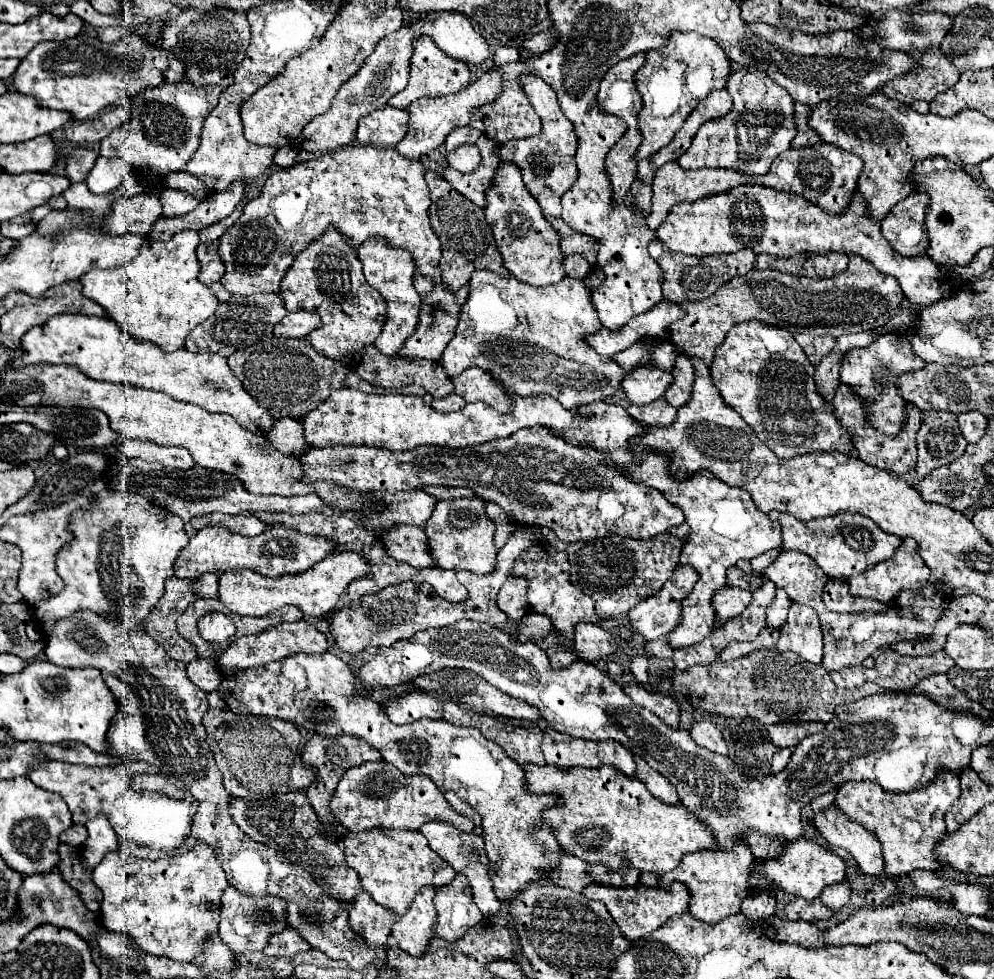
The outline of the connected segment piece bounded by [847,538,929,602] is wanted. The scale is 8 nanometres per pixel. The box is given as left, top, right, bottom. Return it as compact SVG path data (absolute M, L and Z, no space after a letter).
M911 538L903 540L903 544L899 546L899 550L893 554L891 560L879 562L875 566L871 566L871 570L865 570L863 574L853 574L847 580L853 596L871 598L871 600L879 600L879 602L893 602L901 594L901 590L921 590L923 586L927 586L927 582L929 582L929 570L921 562L921 558L917 554L917 544Z

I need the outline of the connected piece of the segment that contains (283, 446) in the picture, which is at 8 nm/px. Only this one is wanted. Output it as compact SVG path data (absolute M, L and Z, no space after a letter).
M275 420L273 428L267 434L267 440L271 446L275 446L279 452L283 454L291 454L297 456L301 454L305 448L309 448L303 442L303 430L301 430L301 422L299 420Z

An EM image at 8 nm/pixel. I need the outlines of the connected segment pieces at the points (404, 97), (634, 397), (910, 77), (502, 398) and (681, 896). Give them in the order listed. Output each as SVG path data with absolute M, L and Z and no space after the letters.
M423 34L421 38L415 40L413 44L413 56L411 56L411 70L409 70L409 84L405 90L401 90L399 94L395 94L387 106L391 108L399 108L405 110L413 100L425 98L425 96L443 96L443 94L453 94L459 92L461 88L465 88L471 82L471 70L467 66L467 62L451 58L449 54L445 54L427 34Z
M635 368L623 382L623 390L631 404L651 404L661 398L667 386L673 384L673 374L667 370Z
M931 46L925 50L911 48L907 54L915 56L919 62L917 70L911 70L903 76L897 76L883 84L883 94L887 98L897 98L899 102L911 104L913 100L927 100L931 102L937 94L949 90L957 80L959 74L951 62L941 54L939 48Z
M467 368L463 374L455 376L453 384L455 392L465 402L485 402L501 414L509 414L513 408L513 400L507 396L507 392L479 368Z
M593 882L583 890L583 894L591 900L601 900L607 906L609 914L613 916L613 920L621 928L621 934L627 940L637 940L637 938L653 932L661 924L665 924L667 918L689 912L689 902L691 902L691 892L683 882L675 882L669 888L663 888L663 886L651 888L651 886L643 886L643 884L613 888L613 886L603 886L603 884Z

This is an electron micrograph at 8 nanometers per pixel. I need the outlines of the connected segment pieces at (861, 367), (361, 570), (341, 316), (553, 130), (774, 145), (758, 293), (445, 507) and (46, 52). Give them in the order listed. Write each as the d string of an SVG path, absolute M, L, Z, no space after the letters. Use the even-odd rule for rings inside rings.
M887 332L867 348L851 348L841 358L839 374L841 374L841 382L851 384L853 390L861 398L871 402L871 410L869 410L869 416L867 416L867 418L871 418L871 424L877 430L881 430L889 436L895 436L901 430L903 406L905 406L905 400L901 398L899 390L897 390L897 378L903 372L919 370L923 366L925 366L925 362L921 358L915 358L915 354L911 354L911 346L907 346L905 334Z
M353 552L329 554L327 558L323 558L323 562L319 562L319 566L313 566L303 574L285 574L279 578L267 578L245 568L227 570L223 576L219 576L219 600L231 612L241 616L263 616L285 604L301 608L301 612L307 616L325 616L335 608L339 596L347 590L349 582L363 574L369 574L369 566L359 554Z
M335 230L303 250L303 254L295 258L295 264L281 280L279 296L283 298L285 310L291 314L287 314L275 326L275 336L305 338L313 330L307 338L319 354L345 366L355 366L359 360L359 350L367 342L375 342L385 322L385 300L375 288L367 284L361 268L363 266L357 258L357 252L351 250L351 246L347 246L343 236L335 234ZM315 314L321 318L321 326Z
M523 74L523 78L519 78L519 84L521 84L523 94L531 102L531 106L535 108L535 112L541 116L543 128L533 138L513 140L513 142L503 144L501 146L501 160L515 162L521 168L525 186L531 190L533 198L543 208L543 214L559 218L561 216L561 196L565 194L565 190L569 190L575 184L575 176L577 176L577 168L575 168L577 136L573 130L573 124L565 118L565 114L559 108L555 90L547 82L543 82L537 76Z
M753 66L733 72L727 80L727 92L733 98L733 108L723 118L705 122L693 138L691 148L677 158L683 170L697 168L725 168L743 176L763 176L773 160L789 150L797 130L793 124L793 98L785 88L771 82L767 74Z
M849 256L849 268L841 276L823 280L783 274L779 270L749 270L745 276L723 284L705 300L681 302L679 306L685 310L685 316L675 320L667 328L667 334L679 354L699 358L709 366L715 348L725 340L727 332L745 320L769 322L791 334L831 334L839 338L887 324L899 310L901 300L903 292L895 278L877 274L877 270L859 256Z
M463 498L463 500L439 500L433 508L431 518L423 526L429 542L429 556L437 562L439 568L449 570L471 570L475 574L487 574L495 566L497 550L493 546L495 524L485 514L485 502L481 498Z
M75 36L63 42L39 42L11 78L11 88L19 94L33 96L39 106L55 108L71 114L71 118L85 120L115 104L123 96L135 96L147 86L161 86L183 80L185 66L161 46L149 48L139 38L125 44L125 54L113 46L89 36Z

